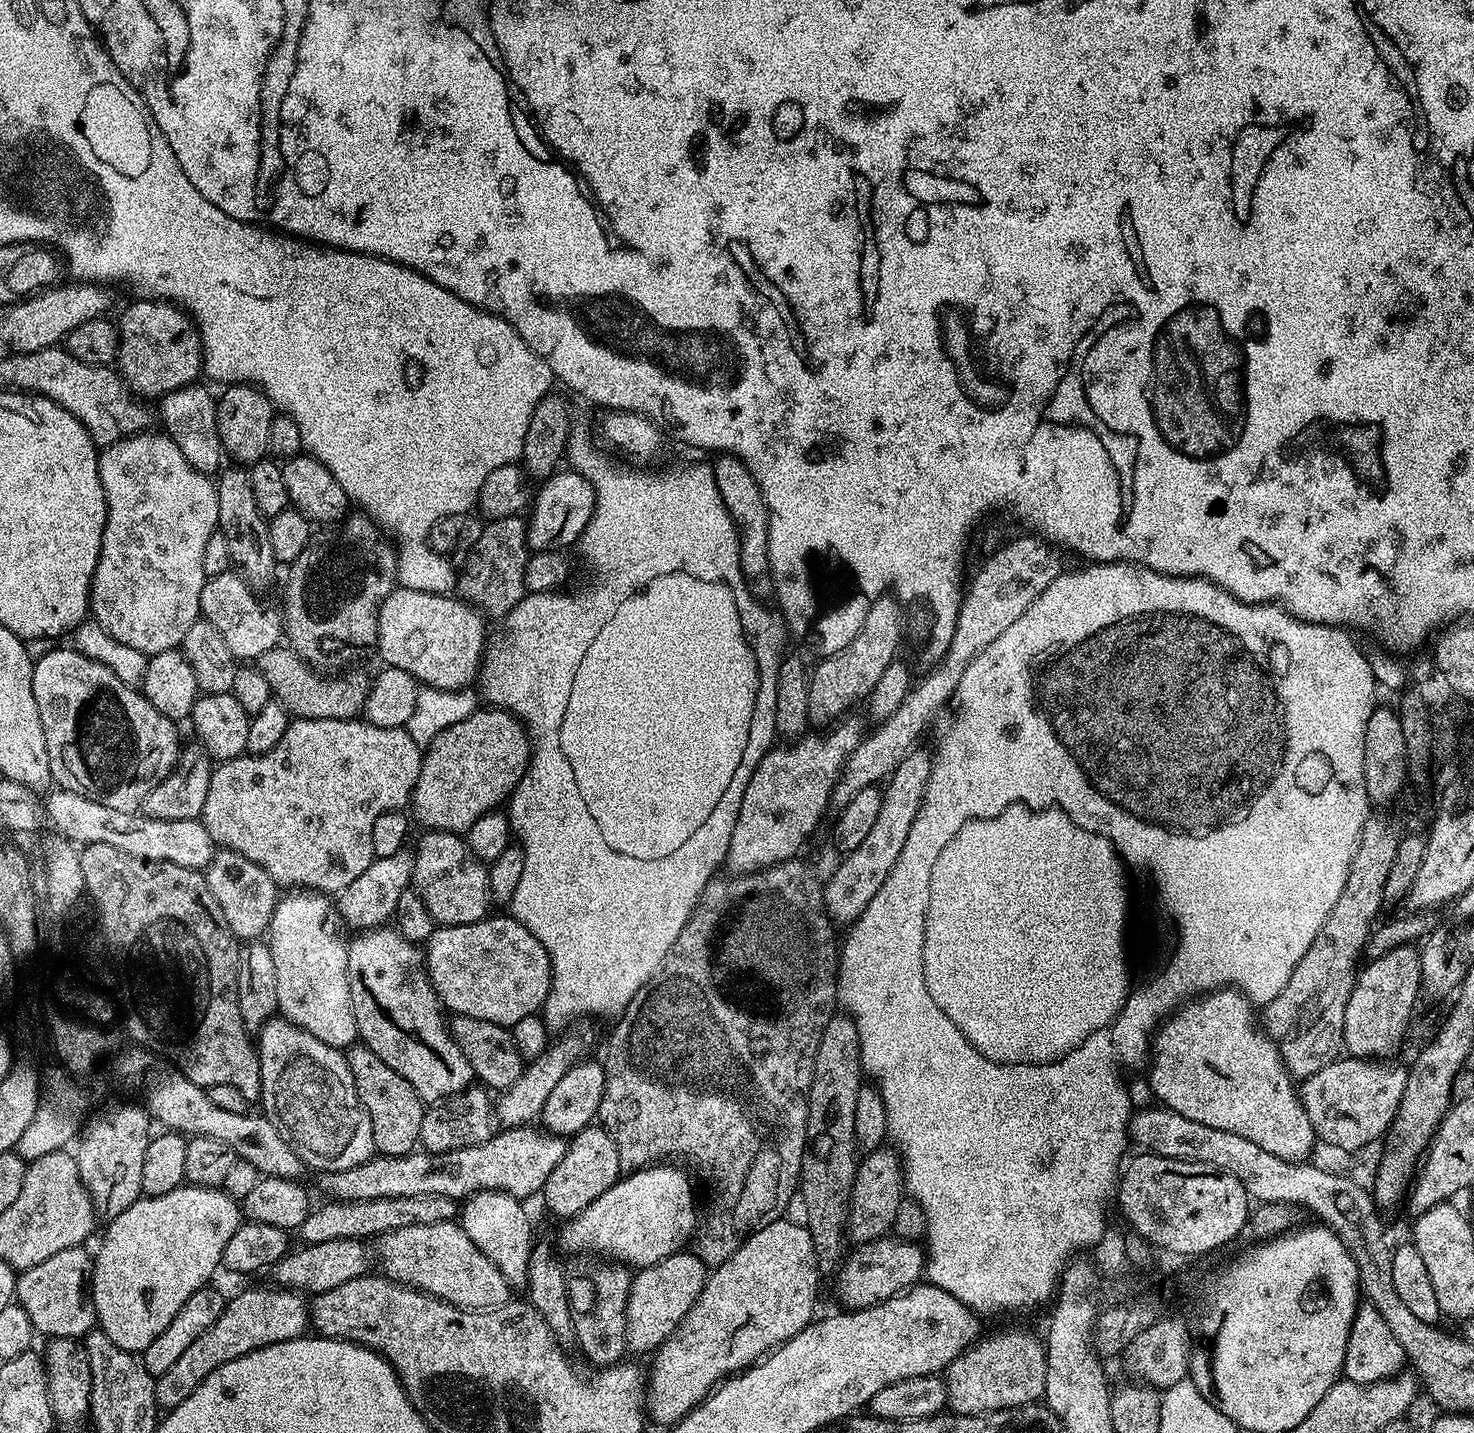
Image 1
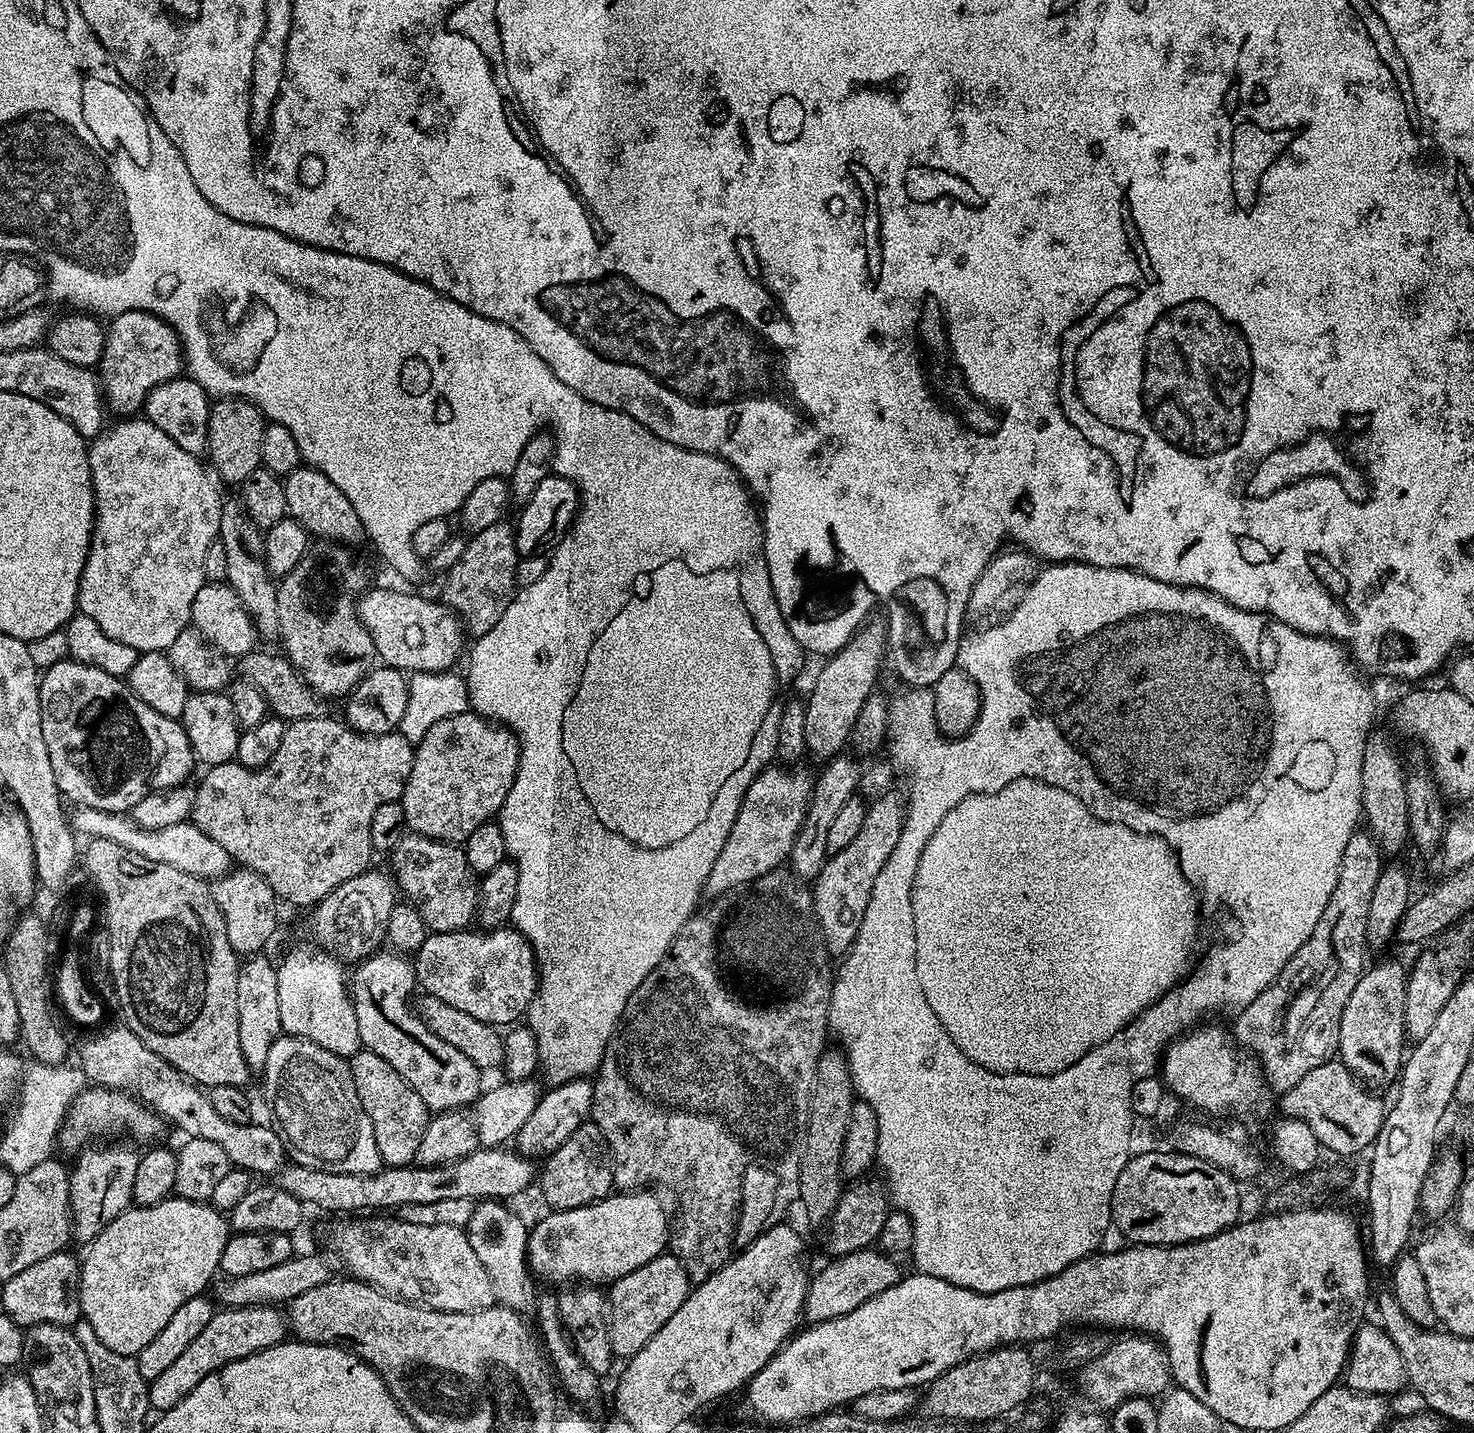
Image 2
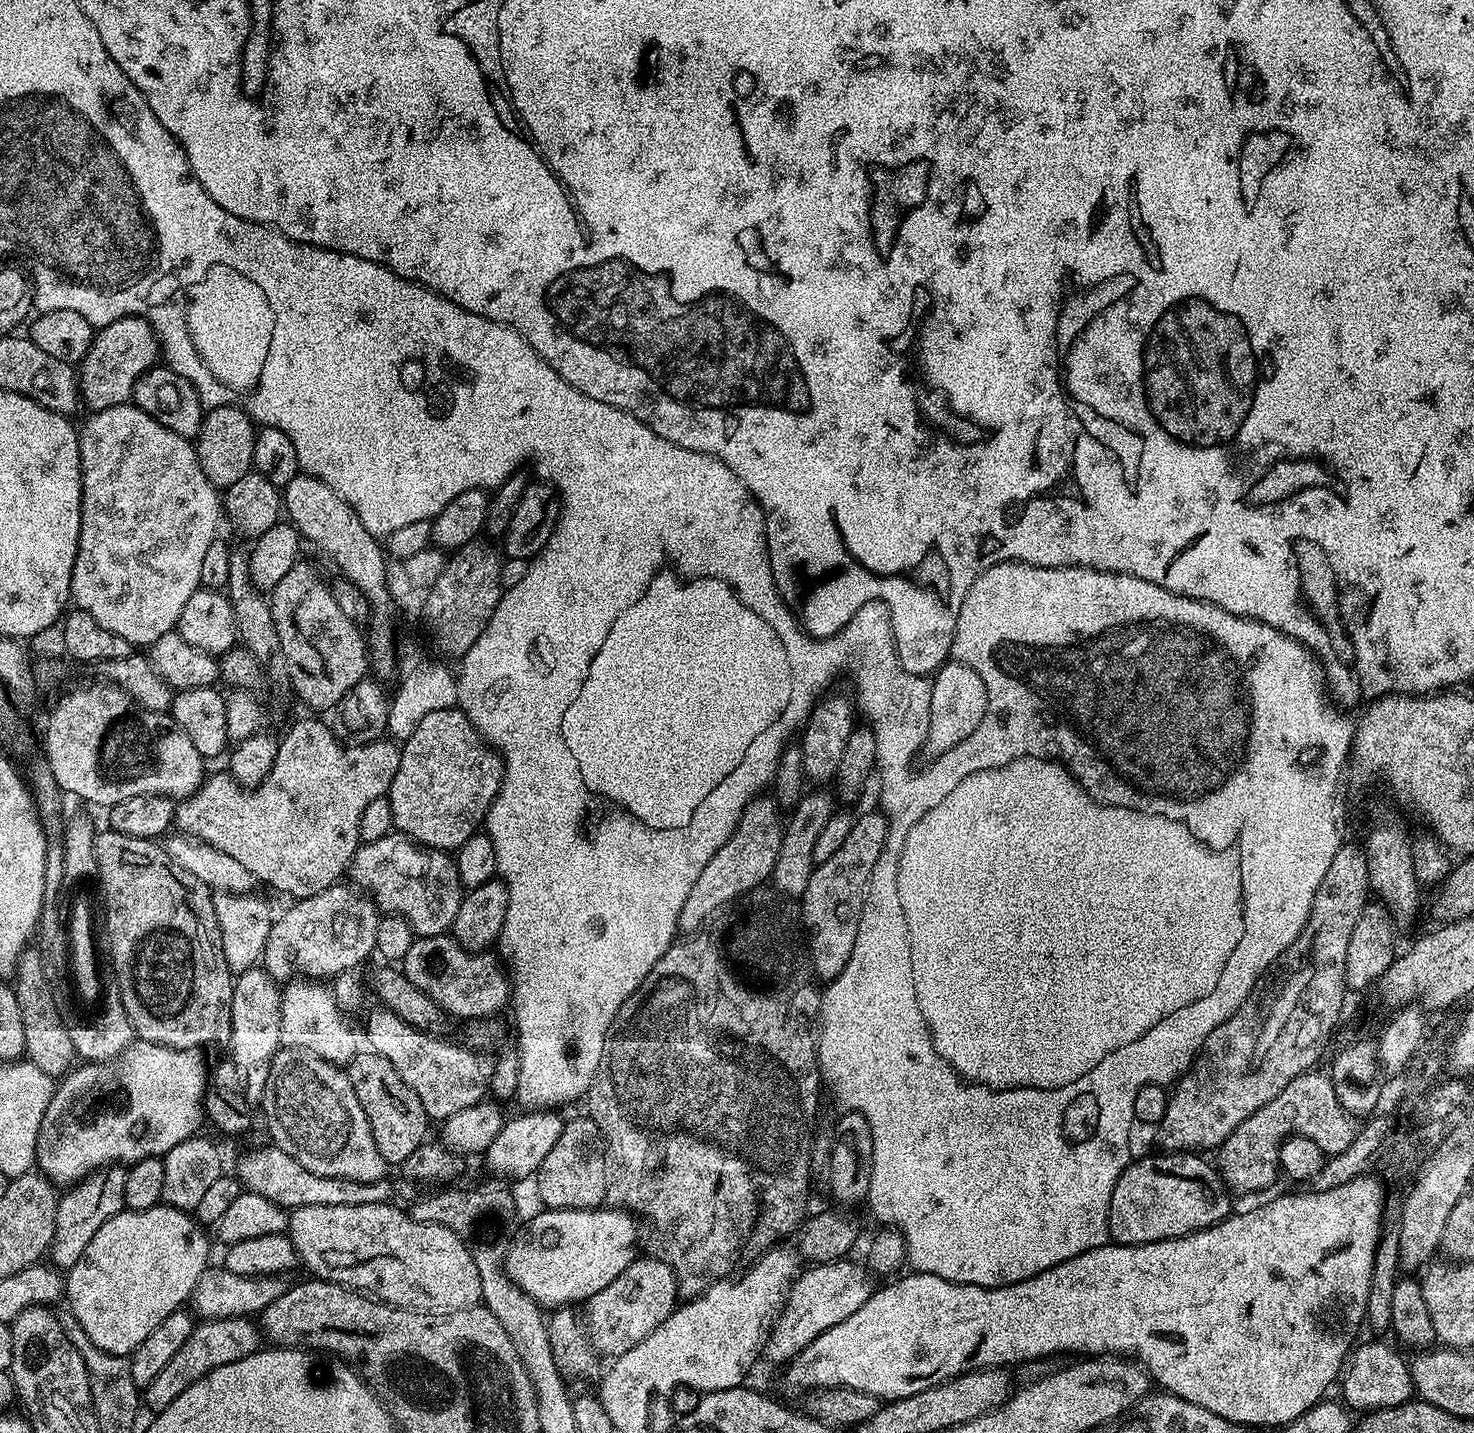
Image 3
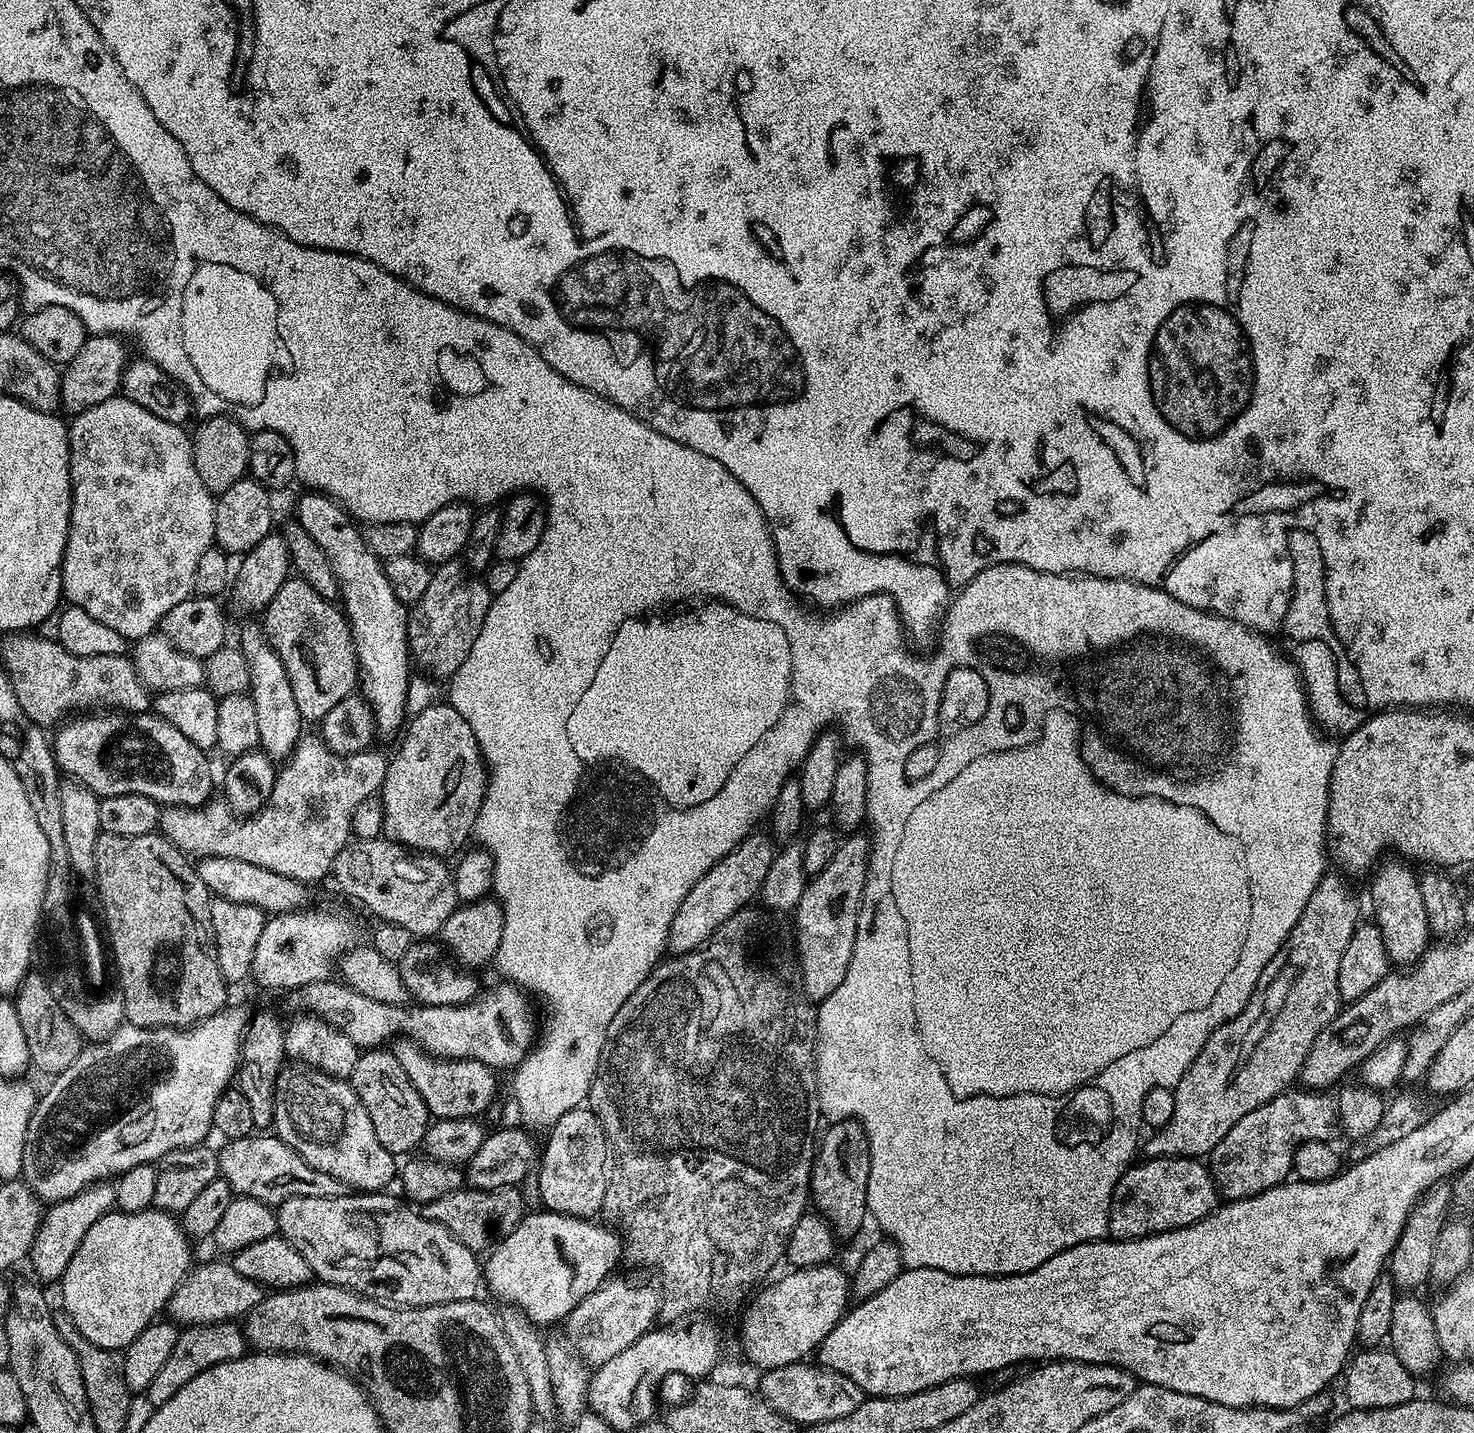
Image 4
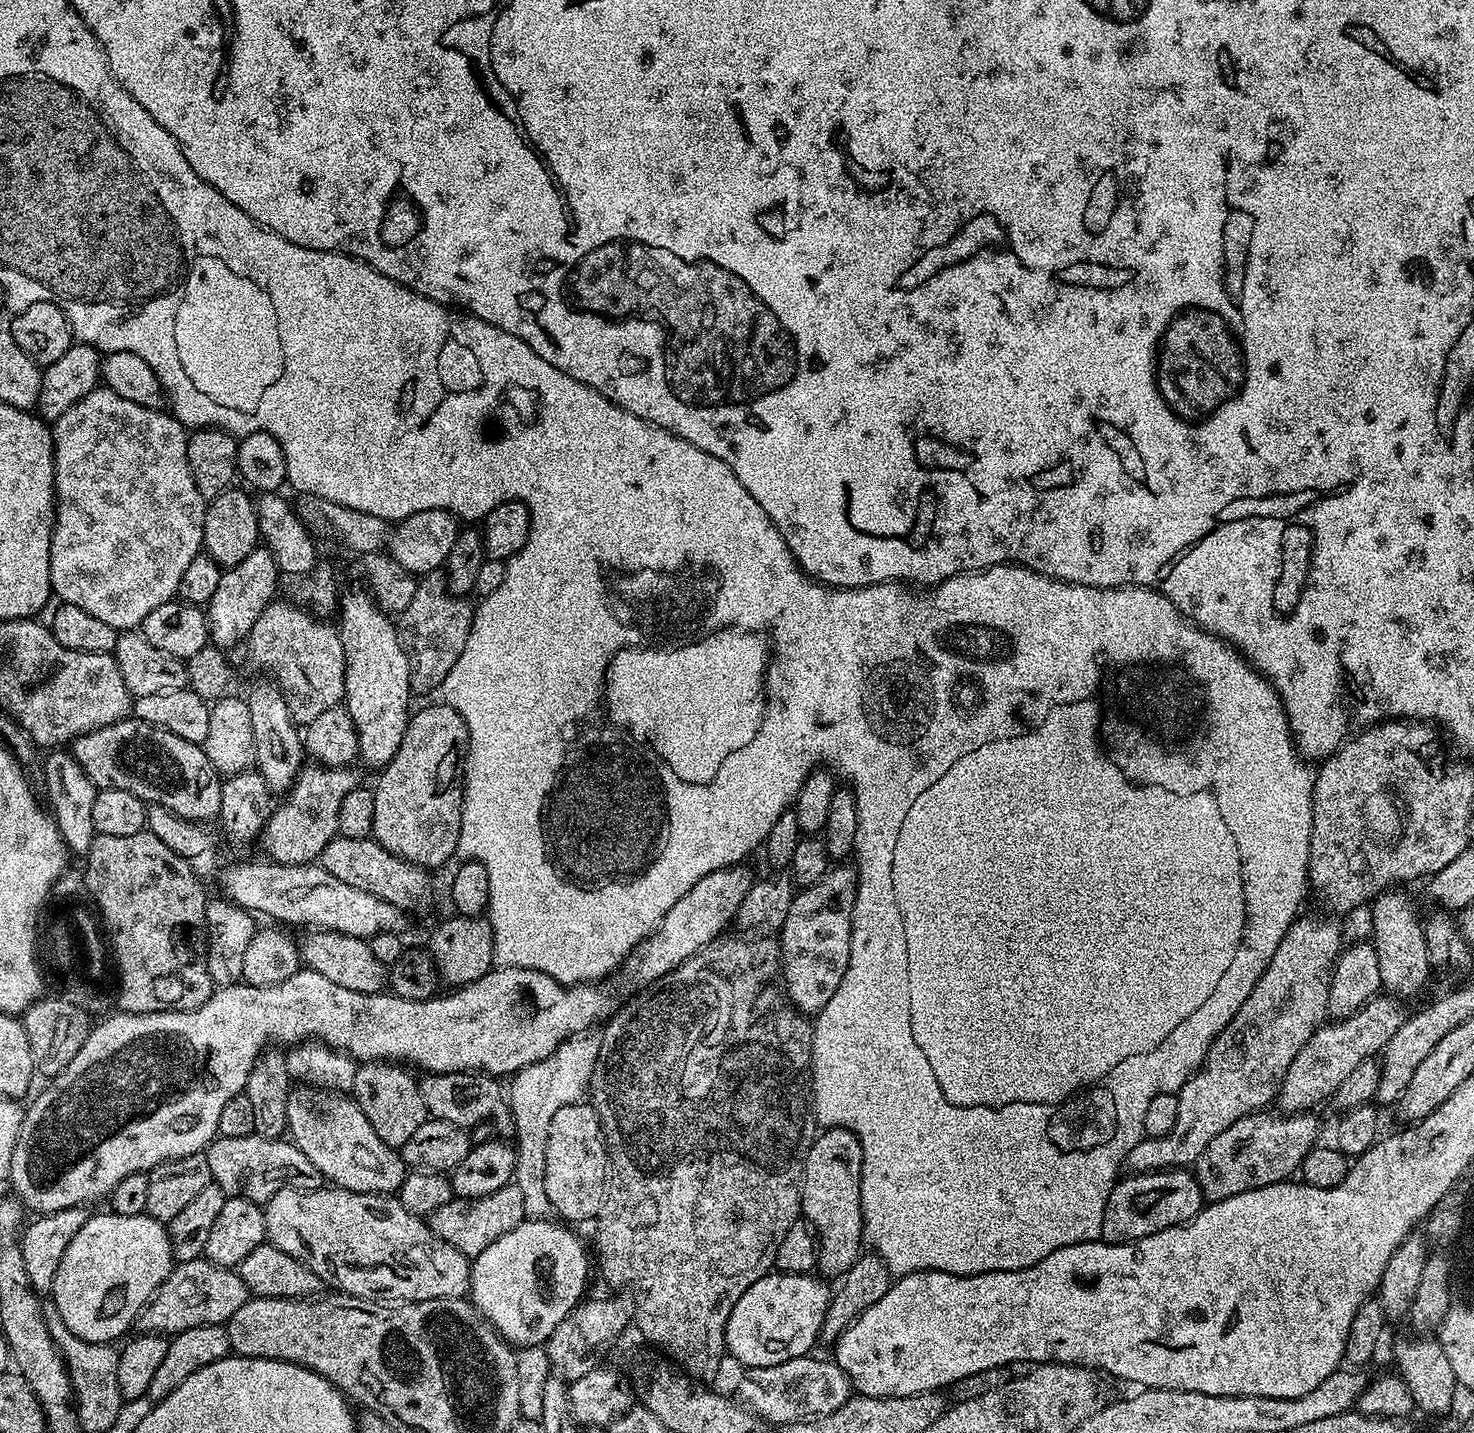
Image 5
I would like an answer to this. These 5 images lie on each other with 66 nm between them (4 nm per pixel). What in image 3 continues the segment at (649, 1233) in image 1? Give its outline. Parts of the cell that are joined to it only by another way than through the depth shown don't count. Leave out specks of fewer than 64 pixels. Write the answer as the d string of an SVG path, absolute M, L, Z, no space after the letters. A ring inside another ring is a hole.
M615 1206L598 1208L554 1208L540 1210L540 1213L521 1230L516 1241L506 1248L506 1267L508 1276L520 1288L526 1290L536 1303L548 1310L565 1306L576 1306L592 1299L598 1290L606 1290L632 1260L637 1259L636 1243L640 1240L637 1217L627 1210Z

